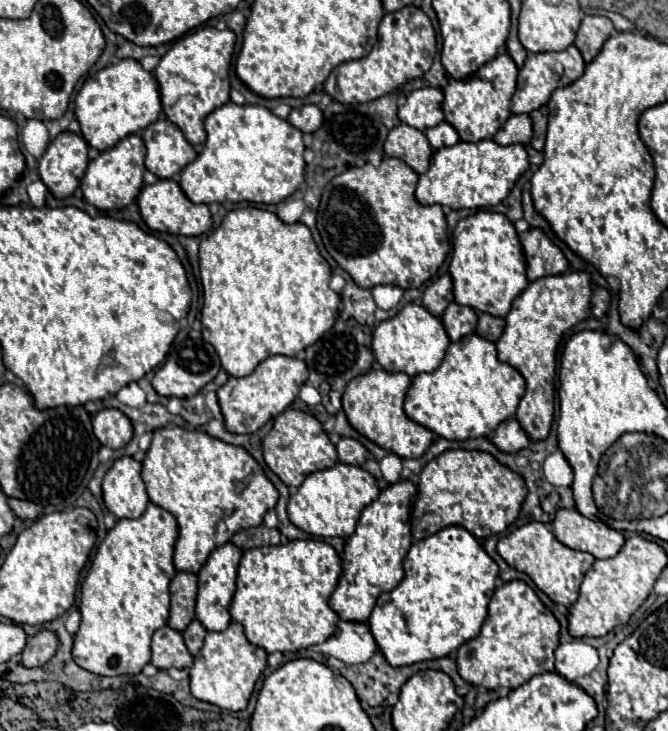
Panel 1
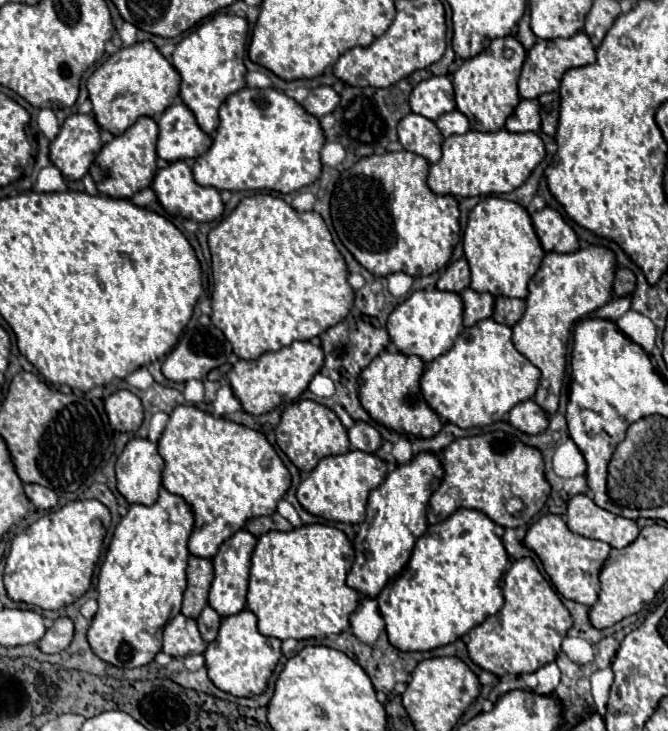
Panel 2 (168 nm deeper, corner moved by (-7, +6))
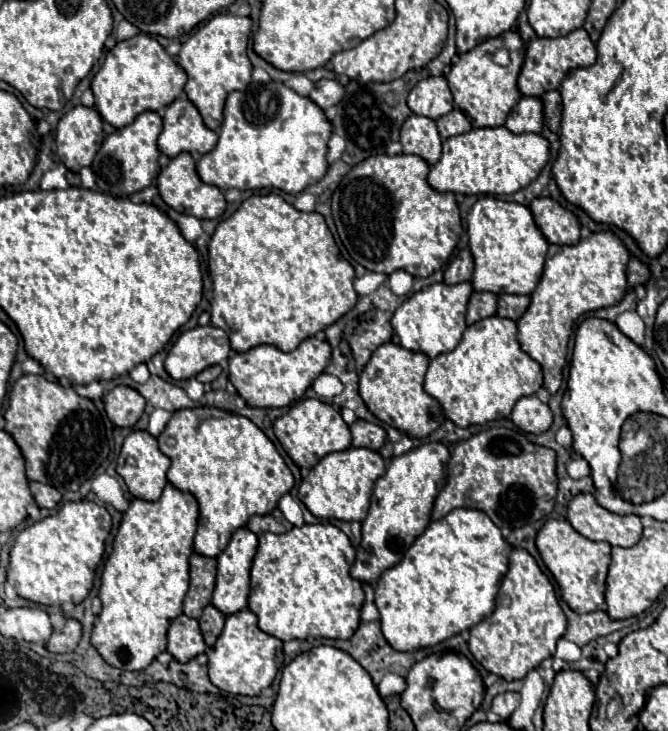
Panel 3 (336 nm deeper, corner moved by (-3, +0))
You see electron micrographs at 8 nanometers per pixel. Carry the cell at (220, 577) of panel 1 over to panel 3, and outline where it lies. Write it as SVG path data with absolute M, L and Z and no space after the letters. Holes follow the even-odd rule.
M248 528L234 532L226 550L218 556L218 576L212 604L226 616L248 606L250 566L256 554L258 538Z

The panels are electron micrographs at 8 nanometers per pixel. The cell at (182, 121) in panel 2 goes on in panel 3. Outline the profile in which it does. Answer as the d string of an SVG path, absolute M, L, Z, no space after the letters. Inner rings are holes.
M186 96L168 104L162 120L164 130L158 138L158 146L170 158L180 152L206 154L216 146L216 132L204 124L198 108Z

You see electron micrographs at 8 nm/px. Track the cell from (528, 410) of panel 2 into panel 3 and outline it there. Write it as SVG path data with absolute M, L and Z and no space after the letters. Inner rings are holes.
M524 396L512 410L512 422L530 434L542 434L552 424L552 412L548 404L540 402L538 396Z

